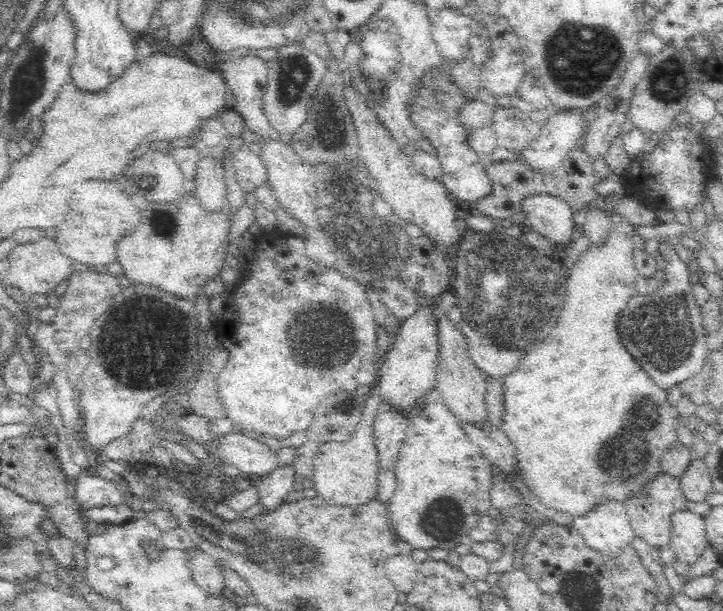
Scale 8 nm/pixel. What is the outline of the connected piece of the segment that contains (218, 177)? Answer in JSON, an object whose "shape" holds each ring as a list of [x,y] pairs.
{"shape":[[[200,156],[190,187],[207,211],[228,205],[223,158]]]}

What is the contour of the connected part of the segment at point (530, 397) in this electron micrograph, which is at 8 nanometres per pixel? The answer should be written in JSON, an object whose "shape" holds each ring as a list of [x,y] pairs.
{"shape":[[[611,214],[612,229],[608,240],[598,246],[591,246],[583,251],[577,258],[577,261],[572,264],[572,268],[566,271],[567,279],[564,280],[562,292],[565,298],[564,306],[562,306],[556,328],[552,330],[552,334],[546,338],[546,342],[542,342],[540,346],[534,346],[532,352],[528,352],[518,370],[514,374],[510,374],[508,378],[504,378],[504,400],[506,400],[506,414],[504,414],[504,424],[502,430],[508,434],[508,438],[516,444],[518,448],[518,462],[520,462],[520,473],[524,477],[524,484],[529,490],[548,508],[555,510],[556,513],[565,513],[566,515],[578,518],[578,516],[586,516],[591,513],[596,506],[600,506],[602,502],[616,501],[624,505],[624,502],[630,500],[630,497],[639,493],[648,482],[652,482],[658,474],[662,473],[660,461],[672,448],[682,442],[681,438],[676,435],[676,430],[680,426],[680,421],[683,418],[678,413],[676,405],[668,403],[668,391],[656,385],[656,382],[650,378],[646,370],[640,365],[640,362],[634,358],[623,344],[622,336],[620,335],[619,325],[623,311],[627,308],[629,301],[639,294],[636,290],[636,278],[639,274],[635,269],[633,248],[634,243],[630,239],[632,234],[632,226],[630,222],[624,220],[624,217],[616,214]]]}

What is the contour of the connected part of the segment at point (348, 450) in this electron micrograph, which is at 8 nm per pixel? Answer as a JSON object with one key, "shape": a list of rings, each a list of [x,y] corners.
{"shape":[[[376,385],[371,386],[371,395],[374,398],[367,398],[367,409],[363,413],[352,439],[347,442],[328,442],[320,446],[310,448],[313,455],[313,476],[311,478],[314,483],[313,488],[317,490],[317,496],[322,497],[328,504],[336,506],[362,506],[370,500],[376,499],[380,486],[380,479],[378,478],[378,454],[375,446],[375,439],[373,435],[373,420],[375,411],[381,401],[381,398],[376,398],[379,391]]]}

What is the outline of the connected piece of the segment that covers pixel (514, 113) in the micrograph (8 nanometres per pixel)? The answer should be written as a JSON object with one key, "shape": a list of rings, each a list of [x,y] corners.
{"shape":[[[496,105],[490,127],[495,132],[498,147],[516,151],[534,140],[542,126],[532,122],[514,106]]]}

